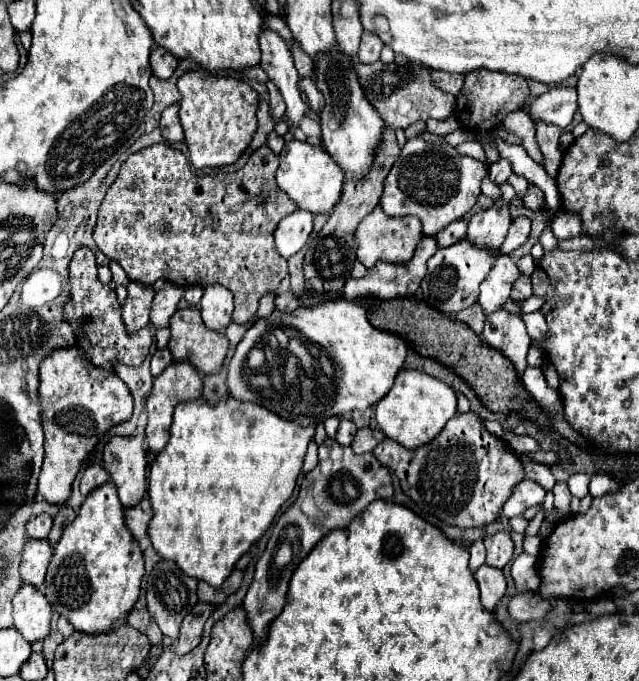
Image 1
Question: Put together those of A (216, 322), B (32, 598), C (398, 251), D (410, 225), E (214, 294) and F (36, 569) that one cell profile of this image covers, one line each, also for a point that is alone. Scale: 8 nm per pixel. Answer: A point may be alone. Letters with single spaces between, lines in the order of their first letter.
A E
B
C D
F

